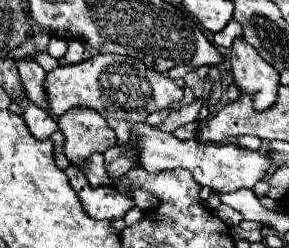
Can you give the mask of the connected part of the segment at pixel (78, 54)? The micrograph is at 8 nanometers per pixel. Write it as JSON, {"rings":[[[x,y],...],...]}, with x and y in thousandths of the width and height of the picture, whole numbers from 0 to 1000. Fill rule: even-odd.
{"rings":[[[256,157],[256,165],[235,165],[235,206],[228,206],[228,222],[221,222],[201,254],[208,254],[208,262],[242,262],[242,254],[298,246],[304,230],[311,230],[311,206],[298,198],[298,181]]]}

